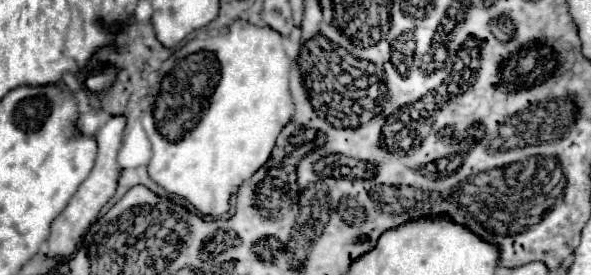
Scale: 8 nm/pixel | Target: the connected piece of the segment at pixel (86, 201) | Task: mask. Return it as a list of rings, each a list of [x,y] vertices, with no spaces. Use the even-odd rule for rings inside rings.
[[[112,116],[98,132],[96,132],[96,140],[98,140],[98,156],[94,162],[92,172],[88,174],[88,178],[78,186],[76,194],[70,198],[70,204],[64,208],[64,212],[52,222],[52,234],[46,242],[46,254],[48,256],[68,256],[72,252],[76,252],[78,242],[82,240],[82,236],[86,234],[86,230],[90,228],[90,224],[94,220],[98,220],[98,214],[102,210],[102,206],[114,196],[116,186],[118,186],[118,178],[120,178],[120,164],[118,164],[118,150],[120,150],[120,140],[122,140],[122,132],[126,126],[126,118],[124,116]]]

